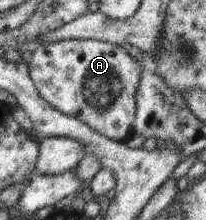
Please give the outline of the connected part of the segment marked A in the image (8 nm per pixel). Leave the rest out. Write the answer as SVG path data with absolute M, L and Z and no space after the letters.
M64 39L53 43L42 43L27 62L29 74L38 94L57 111L80 119L93 131L119 142L125 140L133 132L136 105L135 94L139 83L143 64L127 54L125 46L97 39Z

